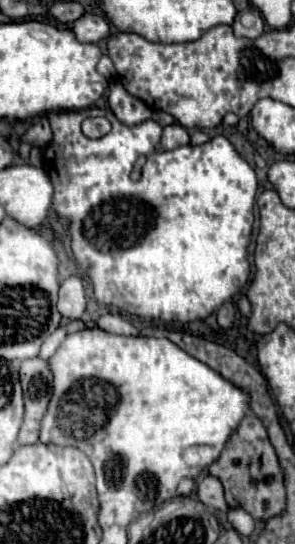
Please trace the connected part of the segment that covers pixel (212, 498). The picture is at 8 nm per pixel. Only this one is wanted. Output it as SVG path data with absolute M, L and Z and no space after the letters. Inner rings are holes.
M205 475L201 479L197 479L197 497L201 503L205 503L207 507L213 507L213 509L219 509L219 511L227 511L227 503L223 499L223 487L221 487L221 481L217 477L211 477L211 475Z

